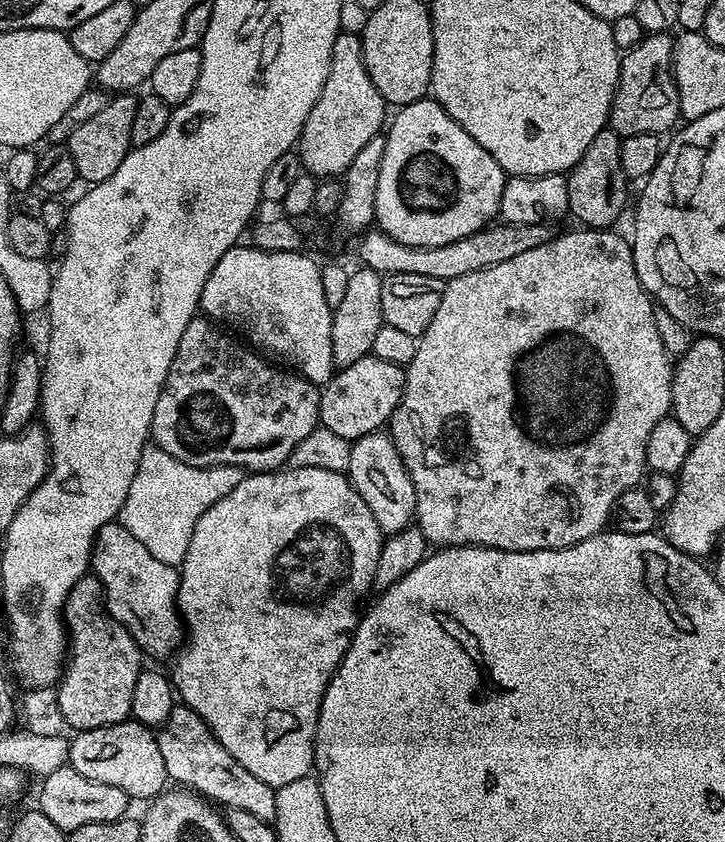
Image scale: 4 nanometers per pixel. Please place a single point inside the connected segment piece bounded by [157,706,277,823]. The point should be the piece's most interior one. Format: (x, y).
(193, 757)

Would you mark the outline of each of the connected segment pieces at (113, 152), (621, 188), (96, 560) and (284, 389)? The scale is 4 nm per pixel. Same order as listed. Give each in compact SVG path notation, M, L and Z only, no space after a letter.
M132 94L113 95L108 104L102 106L98 114L94 114L94 118L82 122L82 126L78 126L68 135L66 147L74 158L76 175L79 179L88 181L89 185L100 184L110 178L110 174L114 174L114 170L122 166L122 158L126 158L133 147L132 123L138 103L137 97L134 97Z
M605 128L594 136L586 153L567 173L567 200L569 213L583 227L601 230L616 226L622 216L626 202L626 186L628 179L621 169L620 141L621 137L611 128Z
M113 522L98 530L92 544L90 572L102 582L106 610L132 635L145 657L172 654L181 647L179 571L173 565L158 562L124 524Z
M207 318L194 319L190 322L190 326L186 326L186 331L182 333L182 342L178 342L178 354L174 354L170 374L162 386L162 394L158 394L158 406L154 406L154 418L150 433L151 443L155 447L166 450L166 454L178 458L178 462L186 462L186 466L194 466L195 468L217 468L223 464L229 464L235 468L247 470L249 473L275 472L283 469L287 465L294 446L298 446L298 442L302 442L302 438L306 438L306 434L310 434L320 424L321 389L317 385L311 384L305 376L291 370L285 370L283 367L269 362L263 355L257 354L251 347L245 346L243 343L240 345L238 341L231 340L223 330L225 331L223 327L217 326Z

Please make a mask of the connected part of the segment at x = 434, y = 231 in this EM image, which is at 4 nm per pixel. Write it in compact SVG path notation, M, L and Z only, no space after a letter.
M431 98L416 100L413 104L403 105L397 112L400 113L393 120L391 117L386 128L384 136L386 154L382 154L382 170L378 170L375 223L378 225L379 231L407 247L426 248L446 246L447 243L457 242L460 238L466 238L467 235L482 231L483 228L491 225L500 214L502 190L506 179L502 166L498 166L498 162L494 162L494 158L490 158L490 154L486 154L486 150L482 150L482 146L478 146L478 142L474 142L474 138L470 138L470 134L466 134L466 130L462 130L462 126L458 126L458 122L454 122L454 118L450 118L450 114L446 114L444 107L436 100Z

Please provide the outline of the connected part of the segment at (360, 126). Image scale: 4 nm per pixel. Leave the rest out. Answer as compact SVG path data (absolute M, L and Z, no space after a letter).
M341 31L330 54L330 74L326 74L326 86L322 86L322 94L318 94L318 102L314 102L314 110L310 110L310 118L306 118L306 126L298 141L298 155L303 171L317 178L336 175L339 177L347 172L350 162L354 162L358 155L358 150L362 150L362 146L366 146L370 138L381 135L386 124L384 108L386 109L386 101L382 94L378 94L378 86L374 86L364 65L359 35Z

